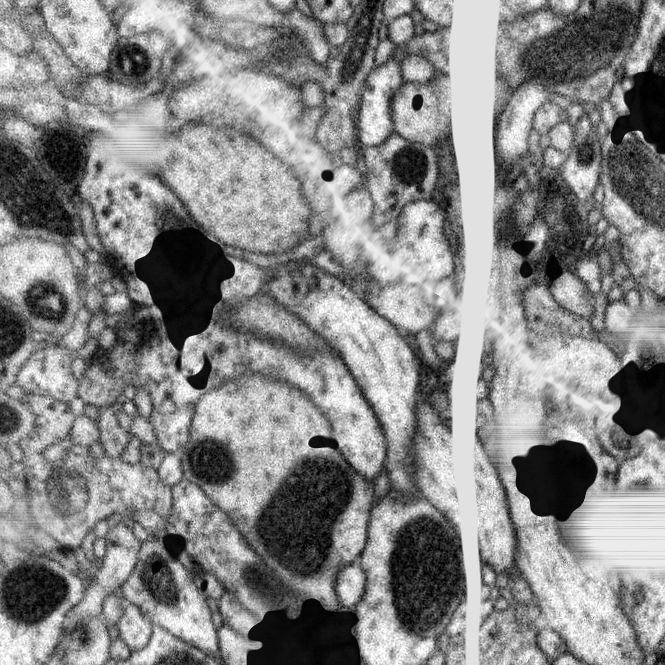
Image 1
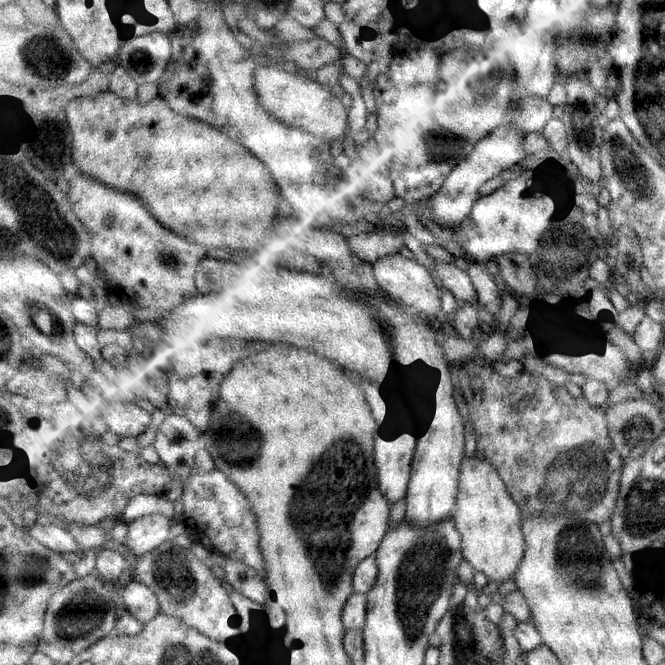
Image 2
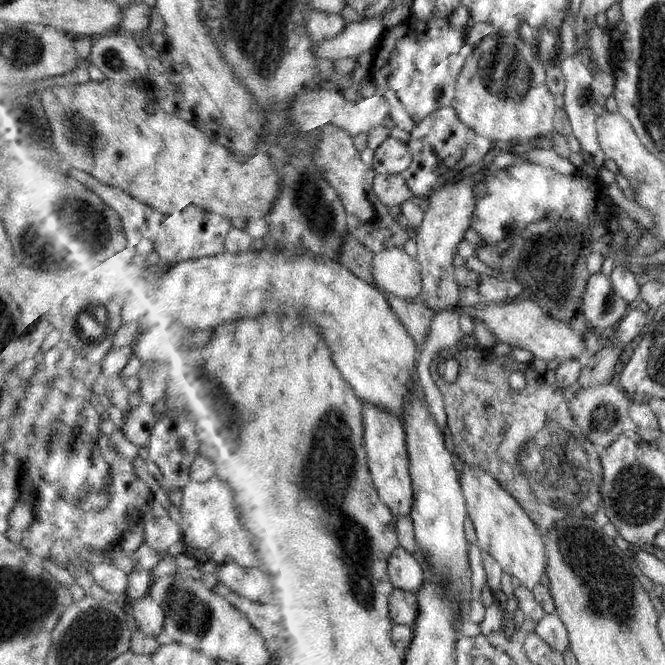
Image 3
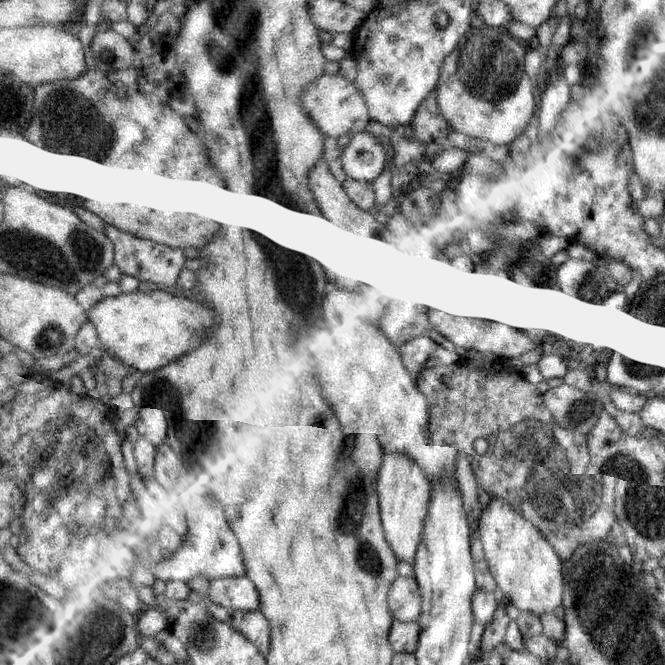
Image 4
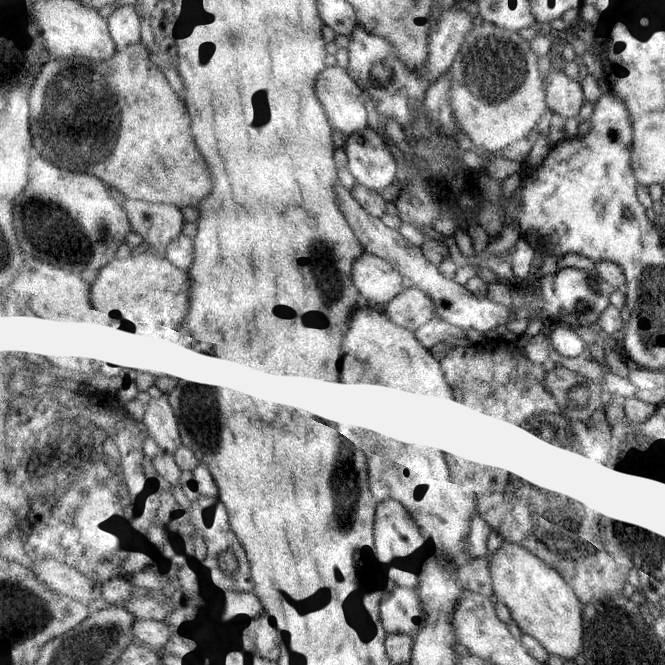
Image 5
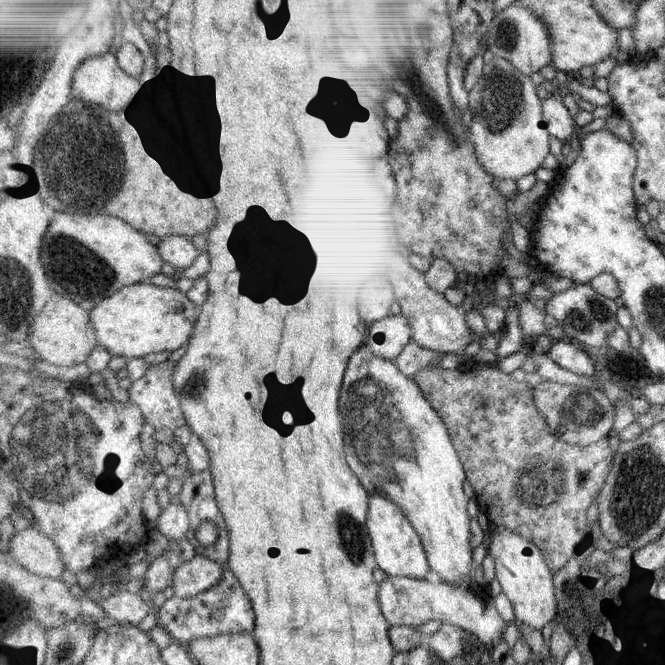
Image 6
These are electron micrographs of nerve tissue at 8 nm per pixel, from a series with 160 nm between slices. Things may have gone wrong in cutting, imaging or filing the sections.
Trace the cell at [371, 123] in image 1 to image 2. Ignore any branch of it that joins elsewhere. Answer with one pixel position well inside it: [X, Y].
[402, 92]

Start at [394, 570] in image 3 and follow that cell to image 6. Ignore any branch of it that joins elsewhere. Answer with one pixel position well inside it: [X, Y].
[407, 602]

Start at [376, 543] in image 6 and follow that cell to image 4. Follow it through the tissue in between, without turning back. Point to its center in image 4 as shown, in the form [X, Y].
[406, 493]

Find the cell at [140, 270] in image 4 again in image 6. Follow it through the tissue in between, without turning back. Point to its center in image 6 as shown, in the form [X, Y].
[179, 251]

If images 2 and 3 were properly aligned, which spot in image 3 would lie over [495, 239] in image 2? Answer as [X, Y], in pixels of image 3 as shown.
[498, 233]

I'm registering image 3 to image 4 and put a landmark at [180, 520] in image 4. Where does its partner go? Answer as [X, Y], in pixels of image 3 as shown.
[177, 511]

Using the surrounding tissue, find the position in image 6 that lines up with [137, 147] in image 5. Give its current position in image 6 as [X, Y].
[153, 183]

